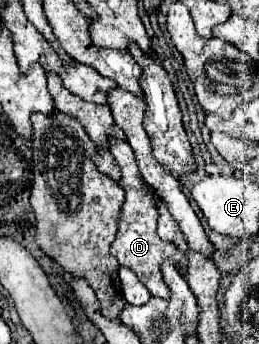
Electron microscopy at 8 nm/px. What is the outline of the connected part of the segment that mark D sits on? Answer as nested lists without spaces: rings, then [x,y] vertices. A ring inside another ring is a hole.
[[[109,137],[109,151],[115,157],[121,177],[119,177],[119,185],[125,191],[125,201],[119,213],[119,231],[117,231],[117,239],[111,243],[111,253],[119,259],[121,265],[129,267],[135,271],[135,275],[141,279],[141,283],[151,291],[151,295],[155,297],[163,297],[169,299],[169,289],[161,277],[161,263],[163,259],[169,259],[177,269],[181,269],[187,263],[187,257],[183,253],[179,253],[175,249],[175,245],[169,245],[167,241],[163,241],[157,235],[157,205],[155,205],[155,197],[143,189],[143,179],[137,171],[137,163],[133,157],[133,151],[129,147],[127,141],[119,141],[115,137]]]

